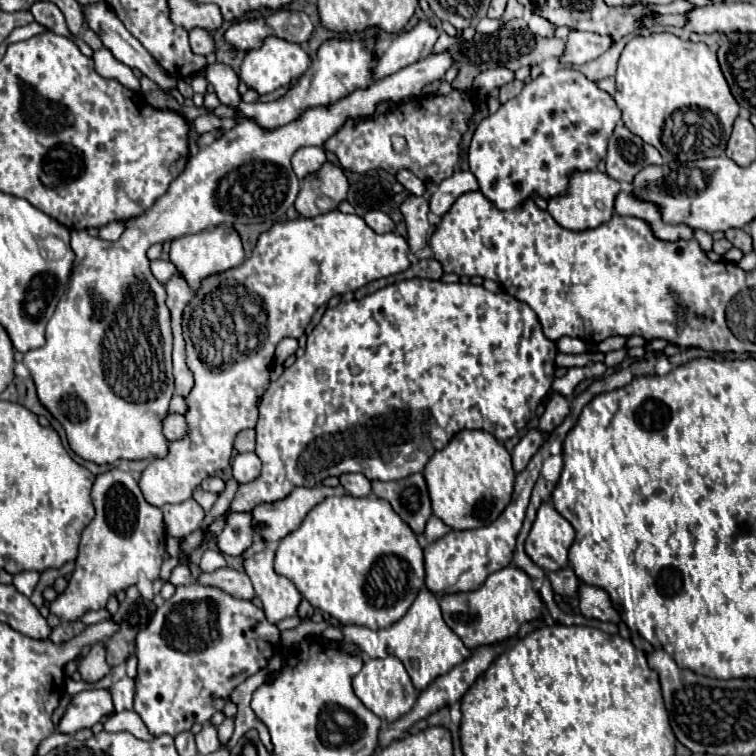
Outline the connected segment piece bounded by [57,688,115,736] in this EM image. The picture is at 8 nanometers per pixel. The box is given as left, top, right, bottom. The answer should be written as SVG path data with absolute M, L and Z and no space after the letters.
M83 690L73 696L73 702L69 704L57 728L73 736L81 728L91 728L101 720L101 716L107 716L113 710L113 698L109 690Z

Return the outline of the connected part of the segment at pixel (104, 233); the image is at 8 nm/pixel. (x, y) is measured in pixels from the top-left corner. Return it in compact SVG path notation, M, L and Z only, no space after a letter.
M109 222L107 226L103 226L103 228L99 230L99 236L101 236L103 240L119 240L121 234L125 232L125 228L127 228L125 222Z

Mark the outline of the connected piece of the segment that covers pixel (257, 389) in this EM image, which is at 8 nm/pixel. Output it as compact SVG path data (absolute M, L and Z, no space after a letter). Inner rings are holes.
M331 210L315 218L297 218L293 222L275 224L271 230L263 232L253 248L251 256L233 270L211 276L203 280L201 290L193 294L191 304L183 314L183 336L187 342L187 366L195 376L195 386L185 398L187 402L187 424L189 436L177 442L169 442L169 454L165 458L155 458L143 470L139 488L145 500L157 508L165 504L181 504L191 498L195 488L203 482L205 476L211 476L229 466L233 456L233 440L237 432L253 428L257 422L257 398L269 386L269 372L273 364L273 352L279 340L283 338L301 338L307 324L311 322L317 308L325 306L331 298L355 292L361 286L379 280L383 276L393 276L405 272L411 266L409 244L397 232L377 234L373 232L363 218L355 214L343 214ZM225 330L231 330L231 354L219 354L217 350L213 366L209 366L209 334L213 338L223 336Z

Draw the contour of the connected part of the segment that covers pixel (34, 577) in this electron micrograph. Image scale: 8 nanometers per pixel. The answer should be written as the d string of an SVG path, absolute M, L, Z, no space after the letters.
M21 572L21 574L17 574L17 576L13 578L13 586L15 586L21 594L31 596L33 590L35 590L35 586L37 586L37 582L39 582L39 579L39 572Z

